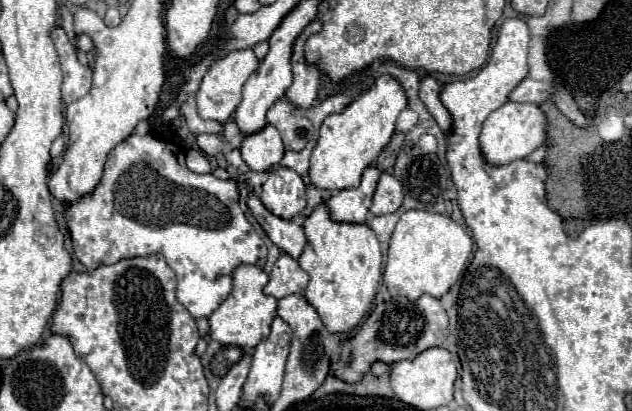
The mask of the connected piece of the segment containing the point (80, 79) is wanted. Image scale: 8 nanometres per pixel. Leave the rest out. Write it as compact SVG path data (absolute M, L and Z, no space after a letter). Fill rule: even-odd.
M55 26L51 30L51 40L57 48L59 62L61 62L61 68L63 68L61 94L63 94L63 100L69 104L73 100L83 98L89 92L89 88L91 88L91 70L85 68L77 60L77 48L71 44L69 36L65 34L65 30L61 26Z

